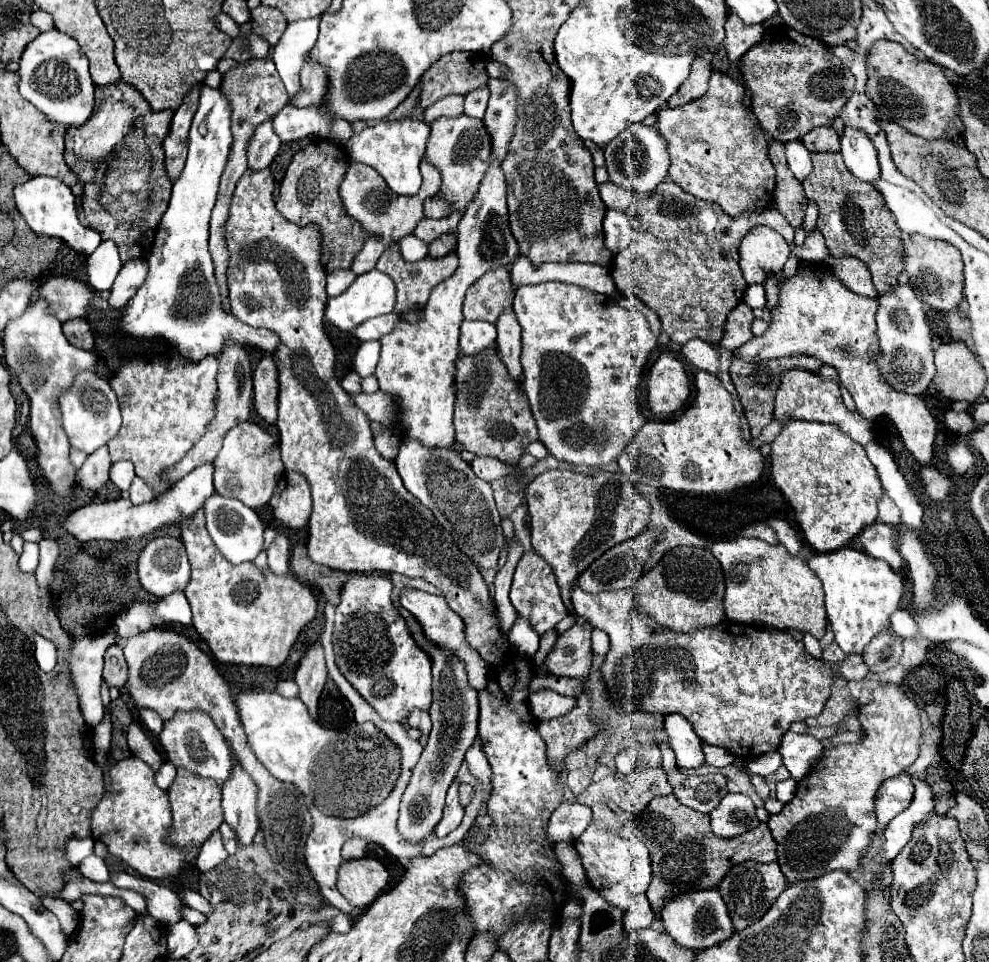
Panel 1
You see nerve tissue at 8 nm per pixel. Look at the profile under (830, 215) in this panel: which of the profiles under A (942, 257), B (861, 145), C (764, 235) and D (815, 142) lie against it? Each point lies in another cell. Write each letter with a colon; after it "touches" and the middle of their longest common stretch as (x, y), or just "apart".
A: touches (901, 254)
B: touches (851, 173)
C: apart
D: touches (825, 151)

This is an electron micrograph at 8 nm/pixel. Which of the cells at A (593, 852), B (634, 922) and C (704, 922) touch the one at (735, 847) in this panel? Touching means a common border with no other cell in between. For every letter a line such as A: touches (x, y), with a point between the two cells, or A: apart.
A: touches (650, 863)
B: touches (650, 906)
C: touches (683, 893)

